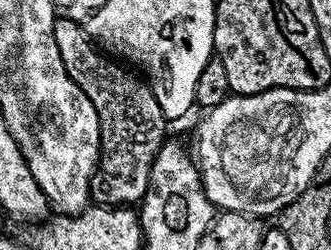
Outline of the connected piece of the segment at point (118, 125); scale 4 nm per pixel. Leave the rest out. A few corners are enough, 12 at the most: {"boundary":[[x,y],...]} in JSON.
{"boundary":[[56,18],[67,75],[97,109],[92,200],[138,204],[169,121],[84,24]]}

